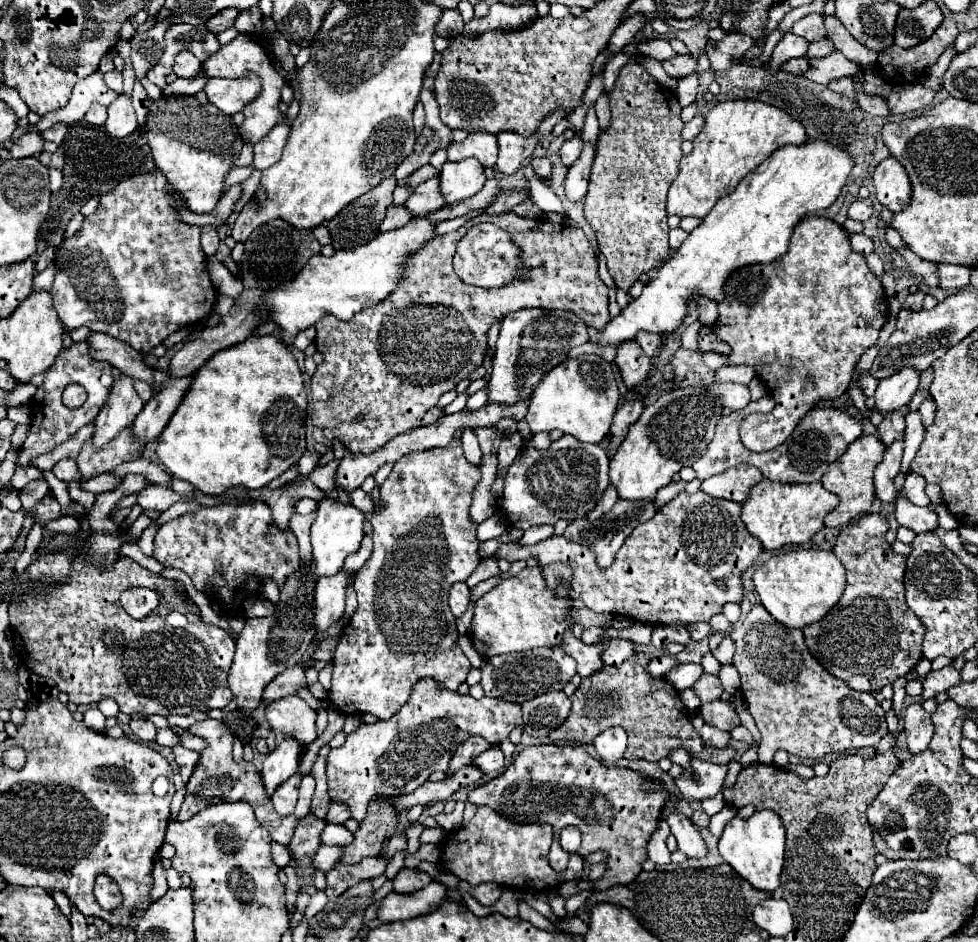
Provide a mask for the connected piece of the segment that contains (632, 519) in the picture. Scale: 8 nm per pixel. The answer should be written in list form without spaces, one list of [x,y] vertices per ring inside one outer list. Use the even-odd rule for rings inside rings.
[[[619,499],[613,505],[613,509],[607,515],[603,515],[599,521],[593,521],[593,523],[587,521],[587,519],[575,519],[575,521],[571,521],[567,525],[567,529],[565,529],[565,537],[571,539],[571,541],[575,541],[575,543],[579,543],[579,545],[589,547],[597,555],[599,569],[607,569],[615,561],[615,555],[617,555],[619,547],[631,535],[631,531],[637,525],[649,521],[655,513],[657,513],[655,503],[647,503],[647,501],[621,501]]]

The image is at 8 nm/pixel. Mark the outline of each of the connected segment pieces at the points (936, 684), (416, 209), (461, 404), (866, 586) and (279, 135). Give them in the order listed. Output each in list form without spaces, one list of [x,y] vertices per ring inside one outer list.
[[[951,665],[949,667],[943,667],[939,671],[931,671],[931,673],[927,673],[927,677],[923,681],[923,693],[921,693],[921,697],[923,699],[935,697],[937,693],[947,691],[949,687],[953,687],[957,683],[961,683],[959,671],[955,667],[951,667]]]
[[[427,179],[425,183],[417,185],[411,193],[411,197],[403,203],[403,207],[413,215],[413,217],[423,217],[435,209],[441,209],[445,205],[445,199],[439,191],[439,179]]]
[[[466,392],[458,394],[455,400],[445,407],[445,414],[449,415],[463,410],[466,406],[467,399],[468,395]]]
[[[867,513],[861,519],[845,525],[837,537],[833,553],[843,561],[847,569],[847,587],[841,601],[817,623],[811,623],[803,629],[805,645],[809,647],[811,655],[835,677],[843,679],[849,687],[857,691],[881,691],[885,685],[893,683],[895,679],[907,675],[923,657],[921,643],[925,635],[923,623],[907,609],[905,605],[905,589],[903,589],[903,571],[905,559],[895,555],[891,545],[883,539],[887,531],[887,519],[879,513]]]
[[[283,121],[279,125],[275,125],[271,129],[271,133],[267,133],[267,137],[263,137],[263,141],[255,143],[253,167],[263,171],[263,169],[269,169],[271,165],[275,165],[281,157],[287,135],[289,135],[289,125],[287,125],[287,121]]]

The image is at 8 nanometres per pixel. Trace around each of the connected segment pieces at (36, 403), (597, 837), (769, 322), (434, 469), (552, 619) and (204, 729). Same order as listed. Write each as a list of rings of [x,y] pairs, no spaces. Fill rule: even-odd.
[[[79,341],[79,343],[73,343],[69,349],[63,349],[59,353],[59,357],[55,359],[51,369],[45,373],[45,381],[43,385],[37,389],[33,401],[31,401],[31,407],[33,407],[33,421],[31,421],[31,429],[27,433],[27,439],[23,443],[23,447],[19,449],[19,459],[17,459],[17,465],[19,467],[33,467],[33,459],[51,451],[53,447],[65,443],[67,439],[71,439],[81,427],[89,425],[103,401],[107,401],[107,393],[113,385],[113,367],[107,365],[105,361],[91,361],[91,355],[89,355],[89,349],[87,349],[87,341]],[[69,383],[79,383],[87,389],[87,401],[85,405],[77,407],[77,409],[69,409],[67,405],[63,405],[61,401],[61,393],[65,389],[65,385]]]
[[[539,745],[539,747],[523,747],[523,751],[513,759],[513,763],[507,767],[507,771],[479,787],[475,787],[469,793],[469,803],[473,805],[487,805],[493,811],[497,811],[501,817],[513,821],[513,823],[549,823],[553,827],[553,845],[549,851],[549,863],[553,869],[563,871],[567,867],[569,853],[565,853],[559,845],[559,833],[567,825],[579,827],[583,833],[583,843],[579,847],[579,855],[589,855],[595,851],[605,851],[609,855],[607,869],[601,879],[595,881],[595,891],[605,891],[613,885],[627,885],[641,873],[641,863],[647,859],[647,843],[657,829],[657,823],[661,819],[661,811],[667,803],[669,791],[661,781],[653,781],[649,785],[651,777],[633,771],[627,767],[607,767],[603,761],[589,755],[581,745]]]
[[[817,215],[805,217],[803,221],[799,221],[795,225],[793,235],[791,235],[789,251],[781,259],[771,261],[769,265],[745,265],[743,269],[735,269],[735,273],[731,273],[731,277],[727,279],[727,285],[723,289],[725,289],[725,299],[717,303],[719,317],[717,317],[715,325],[713,325],[713,333],[717,335],[717,339],[721,339],[721,341],[731,345],[731,353],[725,355],[727,365],[749,365],[749,367],[753,367],[757,377],[761,379],[761,383],[767,387],[769,395],[775,399],[775,409],[771,413],[745,417],[745,421],[741,423],[741,441],[751,451],[769,451],[769,449],[775,449],[777,445],[781,445],[793,433],[797,423],[803,419],[803,415],[811,409],[811,405],[817,399],[835,399],[835,397],[839,397],[839,395],[843,395],[847,391],[847,387],[849,387],[849,383],[853,379],[853,371],[855,371],[857,361],[861,359],[861,355],[871,345],[877,343],[879,329],[883,327],[883,323],[889,317],[889,301],[887,301],[887,295],[883,291],[881,281],[867,269],[863,255],[851,251],[849,239],[847,239],[847,231],[839,223],[835,223],[831,219],[825,219],[825,217],[817,217]]]
[[[451,441],[447,447],[443,449],[427,449],[427,451],[415,451],[415,453],[407,453],[403,459],[399,459],[391,471],[391,475],[385,479],[385,483],[379,489],[379,503],[377,509],[371,511],[371,525],[373,525],[373,553],[367,559],[367,563],[355,573],[353,577],[353,585],[357,591],[357,599],[359,599],[359,607],[355,611],[355,615],[349,619],[349,625],[343,629],[341,639],[337,643],[335,649],[335,657],[333,657],[333,681],[331,681],[331,691],[329,691],[329,701],[341,709],[343,713],[371,713],[379,719],[389,719],[391,715],[395,715],[401,705],[409,699],[409,691],[411,685],[421,679],[421,677],[435,677],[443,687],[455,691],[467,677],[471,663],[467,661],[467,657],[463,655],[457,639],[457,625],[455,625],[455,617],[449,609],[447,597],[449,597],[449,589],[453,583],[457,581],[465,581],[475,567],[479,565],[481,557],[479,557],[479,539],[477,539],[477,523],[471,519],[469,515],[469,507],[471,507],[471,499],[473,499],[473,491],[477,487],[477,483],[481,481],[481,467],[479,465],[471,465],[461,449],[459,441]]]
[[[525,567],[517,577],[503,579],[497,587],[475,601],[473,637],[481,643],[473,643],[479,655],[501,655],[513,651],[527,651],[535,647],[561,645],[563,633],[569,629],[567,617],[573,615],[573,601],[559,597],[545,587],[539,567]]]
[[[205,719],[205,721],[197,721],[195,725],[191,725],[189,731],[193,735],[205,737],[209,741],[209,747],[205,751],[201,751],[197,769],[187,783],[187,795],[185,795],[185,801],[177,815],[177,821],[185,821],[185,819],[193,817],[197,811],[201,811],[207,805],[215,805],[221,801],[247,801],[255,809],[257,821],[269,829],[273,841],[277,841],[281,845],[289,845],[295,825],[299,825],[299,821],[303,821],[303,817],[275,815],[275,807],[271,805],[271,797],[267,797],[267,791],[263,791],[263,783],[261,783],[261,777],[259,777],[259,771],[255,769],[255,765],[247,763],[247,761],[237,763],[233,759],[233,755],[231,755],[233,735],[227,731],[227,727],[217,719]]]

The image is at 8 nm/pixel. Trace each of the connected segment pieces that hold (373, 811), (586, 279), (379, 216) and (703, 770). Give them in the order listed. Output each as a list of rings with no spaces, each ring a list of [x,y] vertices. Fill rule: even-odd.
[[[377,797],[369,803],[369,813],[365,821],[361,823],[359,831],[355,833],[355,839],[351,845],[343,847],[341,863],[359,863],[363,857],[379,855],[381,843],[385,837],[391,837],[395,833],[399,819],[397,811],[391,807],[387,797]]]
[[[509,211],[501,215],[481,213],[469,219],[457,231],[431,239],[427,245],[423,245],[423,249],[419,249],[419,253],[411,253],[411,261],[407,261],[407,273],[403,275],[403,281],[399,281],[399,289],[395,289],[395,293],[363,309],[363,313],[355,313],[351,321],[339,321],[337,317],[327,315],[315,325],[315,345],[325,361],[317,365],[317,371],[311,377],[313,425],[331,429],[335,439],[339,439],[353,453],[373,453],[395,435],[419,427],[423,415],[437,405],[439,397],[455,389],[461,379],[467,379],[467,375],[483,363],[487,353],[487,331],[491,323],[523,307],[571,311],[595,329],[603,329],[609,323],[607,287],[597,273],[597,255],[583,229],[571,225],[553,225],[543,219],[525,219]],[[483,221],[495,223],[507,231],[523,253],[523,277],[515,277],[515,281],[503,289],[463,285],[451,265],[455,241],[459,241],[467,229]],[[359,415],[363,415],[363,421],[357,421]]]
[[[387,177],[387,181],[383,181],[381,185],[377,185],[373,191],[365,193],[363,197],[357,197],[355,201],[351,201],[351,205],[347,205],[343,211],[339,211],[335,215],[335,219],[327,221],[327,229],[333,239],[333,247],[335,249],[355,249],[355,247],[367,245],[379,233],[379,223],[383,221],[385,211],[393,201],[395,187],[397,187],[395,177]]]
[[[691,759],[691,769],[683,769],[683,775],[675,779],[675,783],[681,789],[681,795],[685,799],[689,801],[707,799],[719,793],[727,777],[727,771],[729,771],[727,765],[713,765],[707,761]],[[691,771],[695,773],[695,779],[691,779]]]

